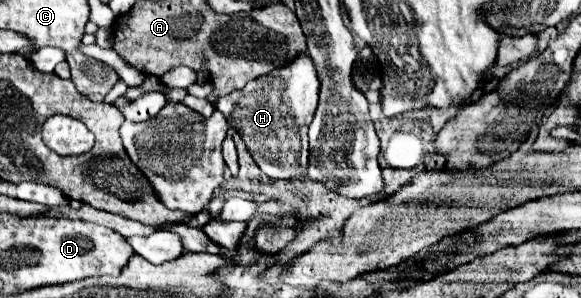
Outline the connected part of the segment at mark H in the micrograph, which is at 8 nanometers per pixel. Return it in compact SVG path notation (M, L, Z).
M303 54L293 64L253 80L237 92L219 96L213 106L227 116L229 124L241 134L255 164L271 180L291 180L307 170L307 128L317 108L317 96L317 72L311 58Z

